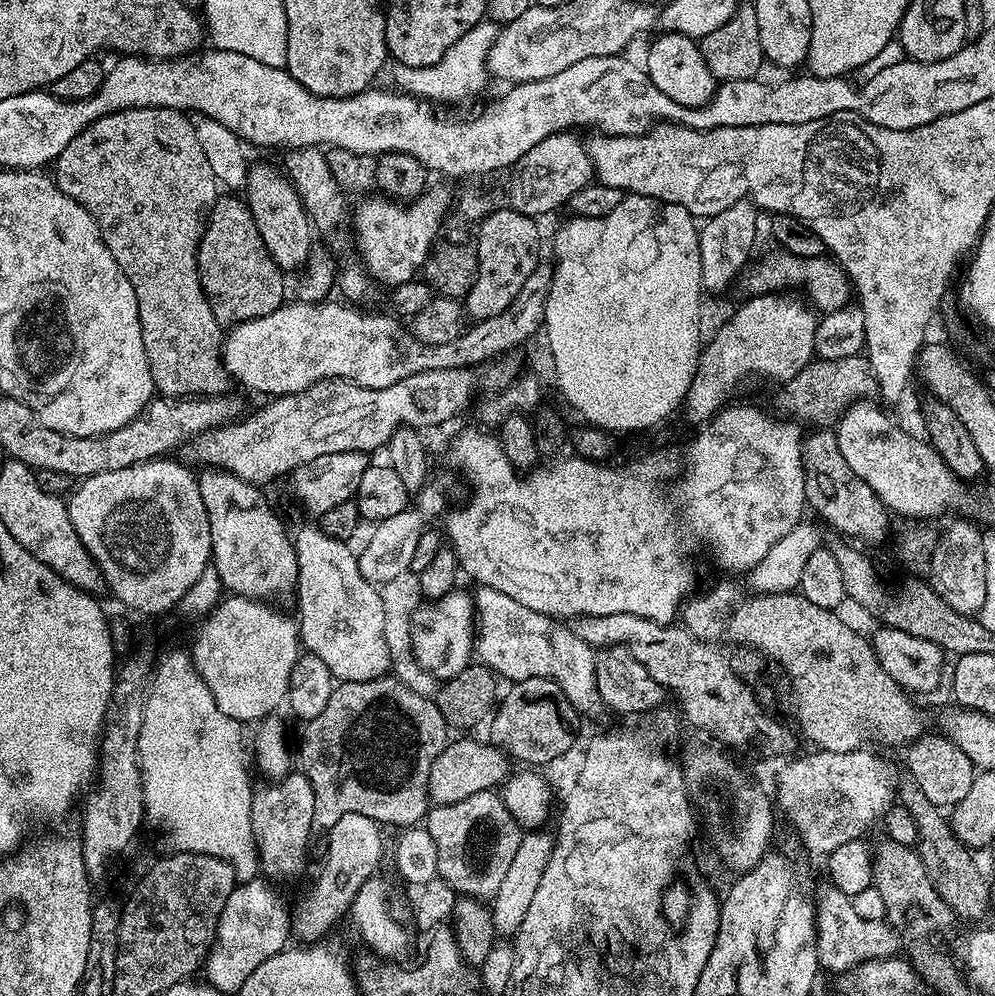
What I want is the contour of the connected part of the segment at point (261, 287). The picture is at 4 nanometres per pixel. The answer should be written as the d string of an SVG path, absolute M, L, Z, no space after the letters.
M228 194L225 200L224 197L217 199L212 205L196 251L204 296L210 302L210 310L214 310L214 318L222 326L262 318L278 310L286 300L285 273L270 258L247 203L232 196L235 195Z

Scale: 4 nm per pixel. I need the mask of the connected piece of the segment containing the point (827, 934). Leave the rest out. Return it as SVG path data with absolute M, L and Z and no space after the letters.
M825 886L820 896L815 897L816 905L816 949L820 955L820 967L828 968L835 974L850 972L868 960L887 960L901 951L902 940L895 928L884 920L867 920L854 910L852 897L842 890Z

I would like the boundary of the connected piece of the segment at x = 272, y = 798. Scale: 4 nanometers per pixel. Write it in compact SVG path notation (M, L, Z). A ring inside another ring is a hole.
M296 770L291 774L268 782L265 788L257 787L252 793L252 826L253 838L259 856L259 871L269 881L288 880L296 876L304 868L308 860L308 835L314 832L312 819L314 818L314 790L303 772Z

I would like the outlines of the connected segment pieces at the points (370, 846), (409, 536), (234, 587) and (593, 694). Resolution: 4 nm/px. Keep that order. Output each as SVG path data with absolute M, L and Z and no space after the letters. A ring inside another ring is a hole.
M346 814L334 822L327 833L328 857L320 877L312 884L312 889L301 898L290 912L290 928L301 936L304 942L320 942L340 919L347 917L352 903L360 889L369 878L377 875L376 867L384 856L384 836L381 825L366 818L366 814Z
M432 482L425 483L424 487L418 491L414 504L417 504L418 510L408 508L391 515L390 518L377 521L368 542L362 550L359 549L357 553L359 574L368 584L381 586L409 569L412 565L415 547L418 546L422 534L427 531L428 520L440 514L442 516L447 509L445 494L432 485Z
M204 468L198 479L202 506L206 506L210 522L210 564L218 572L223 587L231 595L265 602L291 593L299 582L296 546L268 509L267 498L260 496L261 489L219 468Z
M483 586L475 589L475 655L479 663L492 669L499 677L506 677L510 682L525 680L532 677L550 678L558 682L570 699L571 705L574 706L579 715L596 716L600 711L605 711L605 704L600 697L598 690L598 678L596 677L596 657L597 649L582 642L576 632L571 628L566 628L559 619L547 616L541 612L530 610L530 606L522 606L522 602L514 602L514 598L506 598L493 588Z

